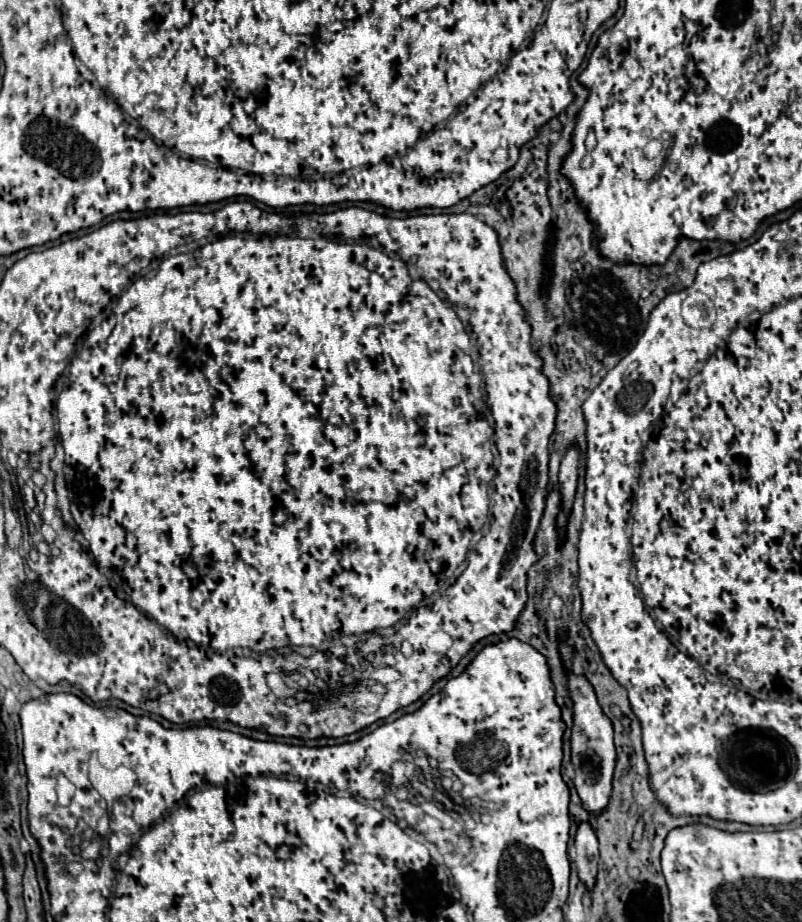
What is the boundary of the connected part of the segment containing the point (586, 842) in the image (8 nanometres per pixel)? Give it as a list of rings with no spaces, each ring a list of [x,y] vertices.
[[[581,821],[575,835],[575,865],[581,877],[581,883],[585,887],[591,887],[595,883],[595,871],[599,861],[599,839],[591,823]]]

